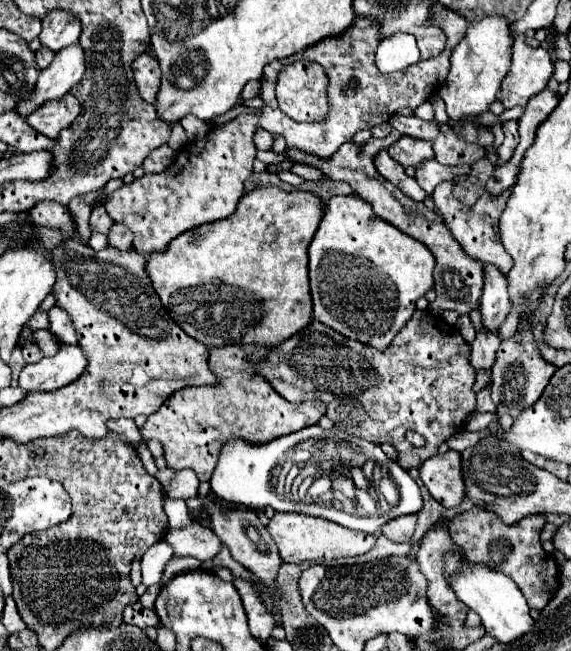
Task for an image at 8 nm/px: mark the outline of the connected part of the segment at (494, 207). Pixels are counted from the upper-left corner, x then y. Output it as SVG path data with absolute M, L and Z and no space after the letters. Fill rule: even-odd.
M441 182L435 192L433 192L433 202L437 206L437 210L443 214L443 220L447 224L447 228L451 230L453 238L463 246L463 250L475 258L481 260L485 264L495 264L503 274L509 272L511 268L511 256L507 256L501 240L499 240L499 216L505 208L507 198L511 196L511 190L505 190L501 196L497 196L497 200L477 200L473 208L461 204L459 200L455 200L451 196L451 182Z

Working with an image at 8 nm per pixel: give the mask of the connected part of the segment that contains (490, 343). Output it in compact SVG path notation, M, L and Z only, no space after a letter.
M479 308L473 310L469 316L471 316L471 322L473 322L475 330L477 330L477 338L471 344L469 362L471 362L471 366L475 370L487 370L491 374L491 364L495 364L495 352L497 352L501 340L481 326L481 318L479 318L481 312L479 312Z

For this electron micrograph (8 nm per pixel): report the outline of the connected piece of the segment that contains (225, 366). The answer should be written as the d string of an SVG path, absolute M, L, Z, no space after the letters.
M221 346L211 348L211 370L223 370L223 378L215 386L183 388L175 392L155 414L147 418L141 426L143 438L157 438L163 444L167 466L171 470L191 468L201 482L209 480L219 450L227 438L239 436L253 444L263 444L275 440L283 434L297 432L305 426L313 426L325 414L325 404L321 400L307 400L301 404L291 404L279 396L271 384L255 372L255 364L265 358L269 348L261 346Z

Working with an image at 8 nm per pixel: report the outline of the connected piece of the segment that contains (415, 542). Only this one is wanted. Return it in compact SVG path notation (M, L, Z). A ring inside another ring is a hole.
M420 479L417 480L421 494L424 500L423 510L418 515L414 538L411 541L410 557L417 558L417 552L420 549L422 538L433 527L438 526L443 516L444 507L440 504L441 512L438 513L437 501L429 494L427 488Z

